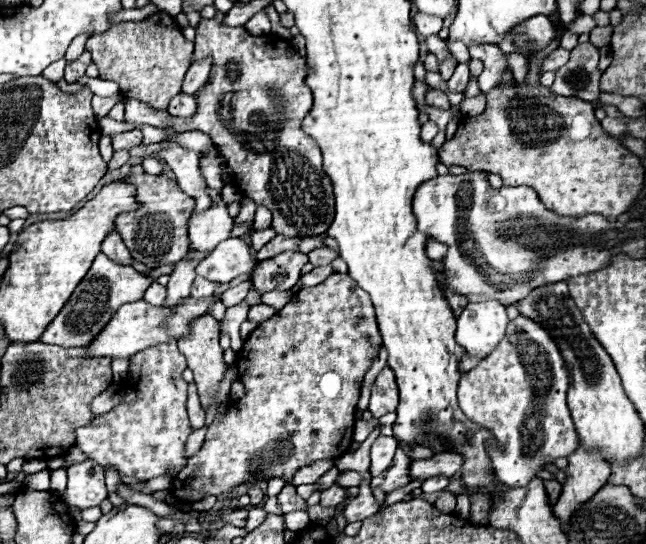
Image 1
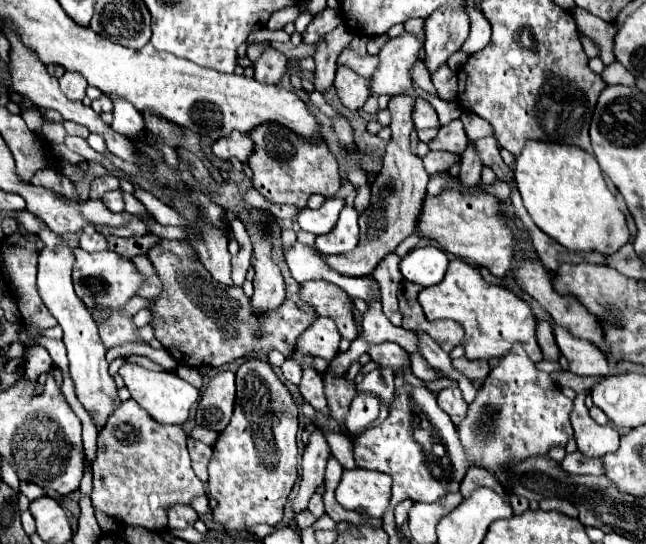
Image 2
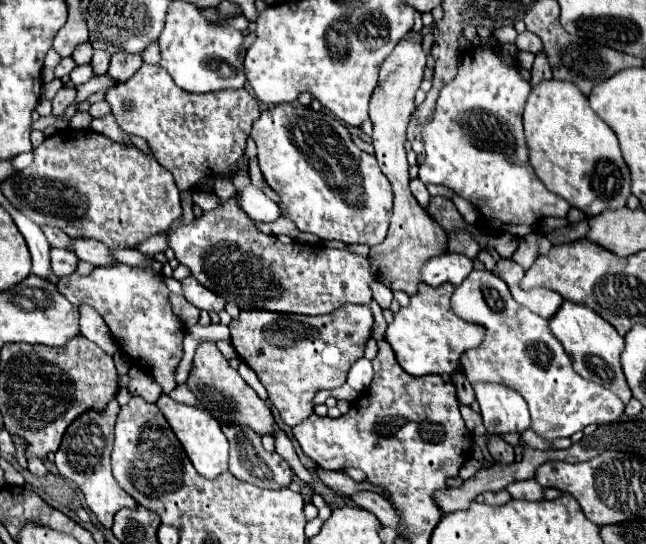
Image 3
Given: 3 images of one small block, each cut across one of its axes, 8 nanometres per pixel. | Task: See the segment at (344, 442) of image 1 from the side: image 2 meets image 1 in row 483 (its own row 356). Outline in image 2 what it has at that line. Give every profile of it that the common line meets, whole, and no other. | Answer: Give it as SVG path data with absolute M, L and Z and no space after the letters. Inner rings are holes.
M162 240L150 248L148 256L164 284L164 292L152 302L150 308L150 312L156 314L152 326L156 330L156 338L178 364L192 368L220 368L252 352L268 354L272 350L278 350L290 358L296 350L298 336L318 318L318 314L302 310L290 298L282 302L276 314L256 318L244 290L240 286L224 286L216 282L186 242Z

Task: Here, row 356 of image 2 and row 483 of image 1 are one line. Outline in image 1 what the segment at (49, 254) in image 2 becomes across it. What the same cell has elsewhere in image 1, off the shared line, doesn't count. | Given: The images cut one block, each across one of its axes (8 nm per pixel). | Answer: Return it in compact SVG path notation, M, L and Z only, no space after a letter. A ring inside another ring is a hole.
M84 460L80 464L72 464L68 470L68 488L64 492L64 502L76 508L98 506L106 496L104 470L96 466L92 460Z

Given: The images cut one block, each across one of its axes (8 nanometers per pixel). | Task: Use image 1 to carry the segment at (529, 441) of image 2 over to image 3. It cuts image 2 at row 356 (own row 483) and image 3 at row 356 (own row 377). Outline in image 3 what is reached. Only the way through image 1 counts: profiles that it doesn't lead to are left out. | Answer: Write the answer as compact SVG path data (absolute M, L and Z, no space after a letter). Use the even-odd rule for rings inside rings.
M472 270L468 274L468 278L454 290L452 310L462 320L474 322L474 324L480 324L486 328L486 338L484 338L482 346L464 352L460 358L462 370L468 376L468 380L470 382L476 382L476 380L500 382L500 384L506 384L506 386L514 388L516 392L520 392L522 398L530 406L532 430L536 434L540 434L544 440L552 442L556 438L570 438L574 432L584 430L588 424L614 424L624 414L624 402L612 390L608 390L596 382L584 380L582 376L578 376L574 372L570 356L564 352L562 344L552 336L552 332L548 328L548 324L546 324L548 320L540 318L538 314L530 312L526 306L518 304L512 298L508 286L492 272Z

